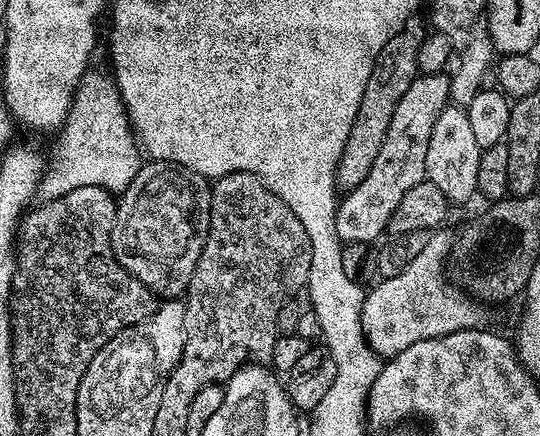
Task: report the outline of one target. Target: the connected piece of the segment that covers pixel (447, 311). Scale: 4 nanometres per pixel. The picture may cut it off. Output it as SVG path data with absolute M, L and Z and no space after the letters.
M447 228L428 233L425 249L401 276L376 281L366 291L361 312L363 337L380 359L395 358L417 340L433 340L484 325L484 307L462 285L454 286L447 279L447 258L449 262L452 254L453 234L451 238Z

